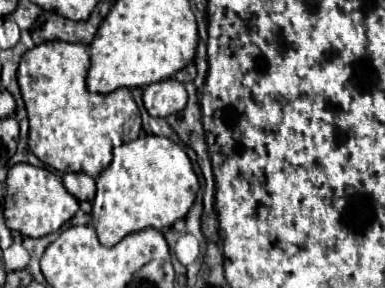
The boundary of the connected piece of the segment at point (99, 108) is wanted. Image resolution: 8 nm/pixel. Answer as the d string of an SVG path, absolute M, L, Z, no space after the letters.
M43 42L21 58L17 80L29 118L29 148L59 172L85 172L97 178L113 158L113 138L131 142L142 131L139 108L129 88L111 94L91 94L85 86L89 52L85 44Z

